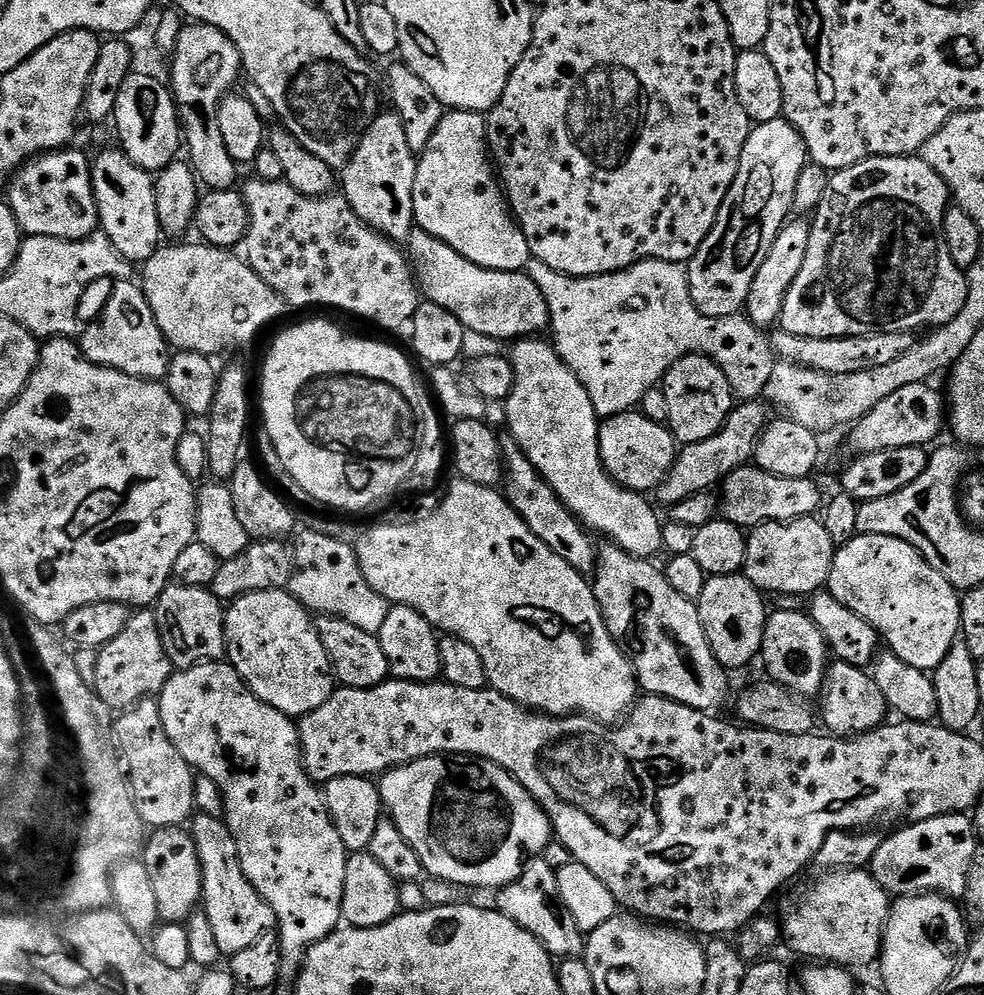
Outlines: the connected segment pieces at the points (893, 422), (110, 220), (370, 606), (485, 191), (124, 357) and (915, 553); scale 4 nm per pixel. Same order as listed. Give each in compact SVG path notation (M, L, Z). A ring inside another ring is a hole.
M931 383L911 384L910 386L902 386L902 390L894 390L894 394L890 394L890 398L882 398L882 402L878 402L878 406L874 406L874 410L870 410L870 414L863 416L858 424L851 425L848 436L848 448L852 451L853 457L864 456L869 452L898 450L900 447L918 447L924 448L928 446L931 440L936 440L940 436L940 431L945 431L946 416L942 411L942 396L932 389Z
M113 146L100 152L92 160L92 185L98 206L99 231L114 246L114 250L129 265L142 266L162 246L162 233L158 222L158 202L156 201L156 182L153 173L142 170L119 147Z
M299 532L294 536L294 566L287 591L313 614L337 616L358 626L358 630L378 634L386 622L390 605L382 594L374 590L374 586L370 586L370 582L366 582L366 574L362 574L355 547L324 532Z
M445 111L438 130L419 153L414 178L415 227L426 230L479 268L523 272L532 251L510 215L504 189L488 151L488 125L478 112Z
M120 278L115 281L112 293L100 312L100 317L81 331L78 336L80 352L90 362L130 374L139 380L163 381L168 375L170 346L164 340L158 322L146 302L143 287L139 283L131 284L131 279Z
M882 534L869 536L856 535L853 540L839 545L836 557L830 570L830 578L826 585L827 591L842 602L842 606L850 606L858 618L862 618L892 652L902 662L914 666L918 670L931 673L950 654L953 644L961 635L960 601L961 593L934 566L922 558L922 554L910 542L902 542L902 538L890 538Z

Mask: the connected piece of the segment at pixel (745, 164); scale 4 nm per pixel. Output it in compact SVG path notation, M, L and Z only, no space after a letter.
M783 118L757 124L748 133L738 174L718 210L718 218L702 246L698 246L692 259L687 261L690 298L703 316L744 312L754 274L758 274L758 266L762 266L774 238L793 211L798 174L802 174L809 163L803 138Z

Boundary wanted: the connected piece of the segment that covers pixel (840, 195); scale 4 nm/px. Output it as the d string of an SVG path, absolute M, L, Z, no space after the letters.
M919 155L875 156L831 173L826 186L826 194L822 194L822 202L814 209L814 215L811 217L810 250L806 250L806 262L802 262L802 271L799 272L798 278L794 278L794 286L790 286L786 294L779 327L783 331L802 338L842 338L843 336L894 334L895 332L916 334L919 333L919 328L926 328L925 330L943 328L951 320L958 318L958 314L966 306L968 278L965 269L954 266L954 258L950 258L950 250L946 247L944 215L948 213L949 207L950 190L946 182L926 161L920 159Z

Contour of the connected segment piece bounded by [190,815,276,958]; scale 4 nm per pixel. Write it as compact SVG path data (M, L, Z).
M197 815L191 821L190 831L194 846L198 846L198 862L202 866L202 910L210 918L210 926L214 926L218 950L230 958L238 954L238 950L246 950L246 946L258 942L262 934L273 931L276 928L276 915L264 901L264 896L250 886L246 874L242 874L238 846L223 820Z

